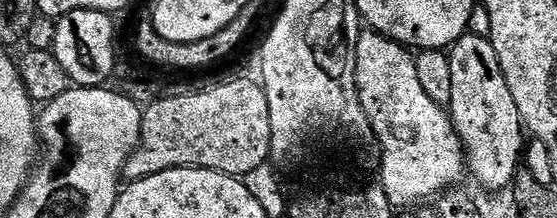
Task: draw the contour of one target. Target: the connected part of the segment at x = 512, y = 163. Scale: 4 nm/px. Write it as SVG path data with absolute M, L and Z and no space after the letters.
M467 34L453 46L448 59L452 74L452 94L448 105L448 115L454 124L454 133L462 142L462 151L465 163L468 165L468 172L471 172L479 180L478 184L483 189L509 189L515 181L515 172L520 165L518 155L522 152L524 125L522 115L518 112L516 102L512 98L512 90L508 90L504 70L500 70L500 58L496 58L496 50L490 45L490 41L485 35Z

